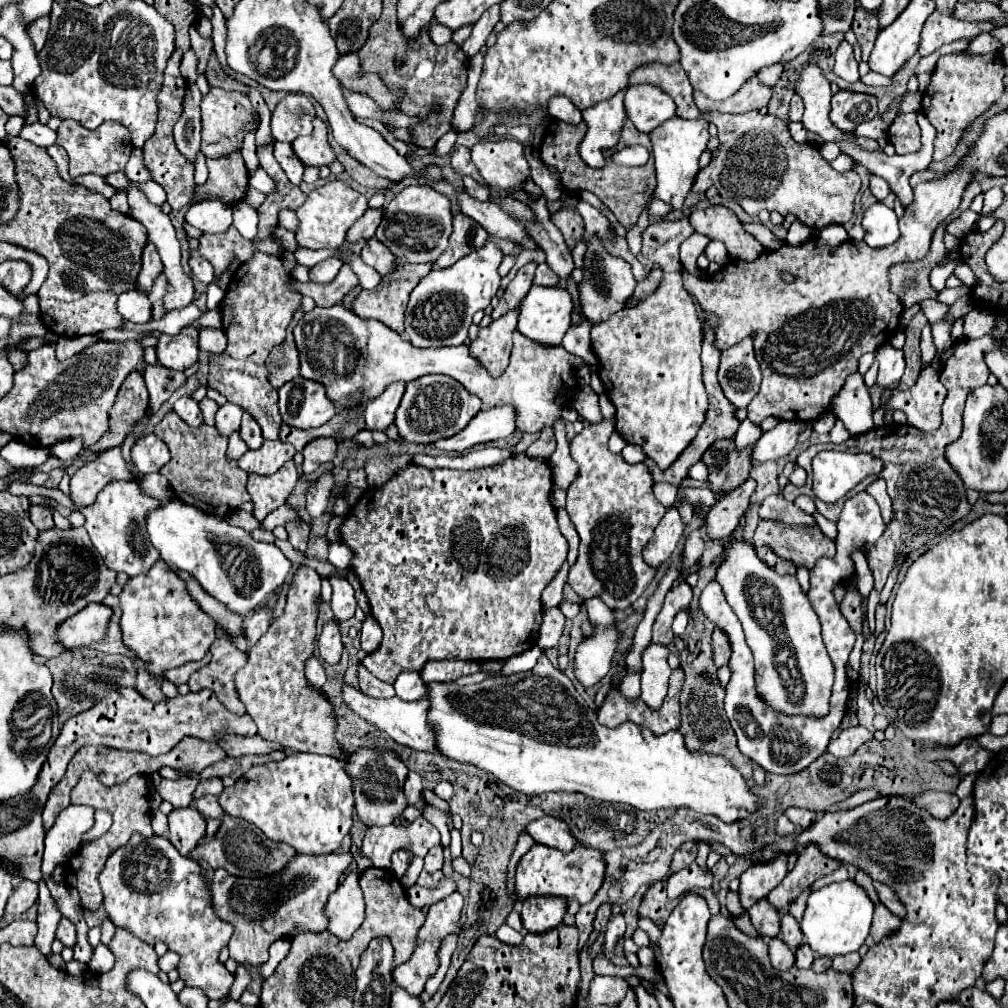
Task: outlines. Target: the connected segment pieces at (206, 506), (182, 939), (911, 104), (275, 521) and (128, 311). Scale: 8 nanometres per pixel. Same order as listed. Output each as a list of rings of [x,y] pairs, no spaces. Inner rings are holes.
[[[169,411],[159,425],[155,425],[153,433],[163,439],[171,451],[171,461],[161,467],[161,475],[169,479],[175,497],[217,517],[227,517],[231,511],[251,501],[245,489],[247,473],[239,469],[235,459],[227,457],[227,437],[223,437],[215,427],[205,423],[201,427],[189,427],[175,411]]]
[[[133,835],[127,845],[111,853],[99,875],[99,883],[105,895],[105,911],[109,919],[115,923],[115,927],[123,927],[147,943],[157,943],[157,941],[167,943],[169,951],[181,955],[181,963],[177,969],[185,985],[203,989],[209,999],[221,999],[229,995],[235,977],[219,961],[219,953],[229,943],[233,935],[233,925],[215,915],[211,897],[205,887],[205,871],[193,859],[179,855],[179,851],[169,843],[167,837],[153,835],[145,839],[141,835]]]
[[[906,92],[899,106],[899,113],[918,112],[921,109],[921,100],[922,95],[919,92]]]
[[[284,504],[264,519],[262,527],[265,530],[272,531],[277,526],[284,526],[289,521],[296,521],[297,518],[300,520],[297,511],[288,504]]]
[[[139,287],[127,293],[121,293],[117,299],[117,309],[125,319],[133,323],[147,323],[151,319],[151,301],[149,295],[143,293]]]

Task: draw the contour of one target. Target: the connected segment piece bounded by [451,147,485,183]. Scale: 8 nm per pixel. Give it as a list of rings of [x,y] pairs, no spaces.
[[[457,147],[451,155],[451,165],[457,173],[461,175],[471,175],[475,177],[479,183],[485,183],[481,177],[479,177],[479,171],[475,169],[473,161],[471,161],[471,149],[469,147]]]

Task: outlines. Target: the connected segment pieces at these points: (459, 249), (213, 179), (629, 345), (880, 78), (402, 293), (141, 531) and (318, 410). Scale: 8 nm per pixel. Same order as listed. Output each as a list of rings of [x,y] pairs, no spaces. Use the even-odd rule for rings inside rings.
[[[457,213],[453,215],[453,233],[449,237],[449,247],[439,255],[435,265],[451,267],[461,257],[469,255],[475,249],[481,249],[485,241],[487,241],[487,231],[479,223],[471,221],[471,217]]]
[[[229,153],[227,157],[207,159],[209,177],[203,185],[195,185],[194,193],[200,196],[213,195],[222,203],[243,201],[249,187],[249,171],[239,153]]]
[[[659,219],[655,223],[649,223],[647,229],[641,233],[643,249],[641,253],[663,271],[663,281],[659,289],[641,301],[633,309],[621,309],[619,313],[613,313],[607,321],[593,325],[591,329],[591,345],[599,361],[599,377],[605,385],[605,393],[609,395],[611,403],[615,405],[615,429],[617,433],[633,445],[639,445],[647,457],[657,461],[661,469],[669,467],[679,453],[693,441],[697,435],[705,411],[707,411],[707,393],[701,381],[703,369],[701,369],[701,341],[703,341],[703,323],[697,313],[697,305],[693,297],[683,289],[683,265],[679,259],[679,245],[693,233],[693,227],[689,225],[689,219]]]
[[[870,71],[867,75],[861,77],[861,81],[868,86],[887,86],[892,83],[890,77]]]
[[[397,263],[395,269],[387,275],[381,277],[379,285],[375,289],[369,291],[361,291],[353,303],[353,311],[363,317],[363,319],[379,319],[381,323],[385,323],[387,327],[391,327],[397,333],[405,331],[405,309],[407,309],[407,301],[409,295],[413,291],[413,287],[419,283],[419,279],[423,279],[427,273],[433,271],[433,263],[427,265],[407,265],[407,263]]]
[[[11,481],[7,485],[7,491],[13,495],[27,495],[27,497],[31,497],[31,495],[48,496],[58,504],[83,513],[85,515],[85,529],[91,537],[93,547],[99,551],[105,565],[113,571],[123,571],[127,575],[147,573],[151,569],[151,565],[159,559],[159,551],[151,545],[151,541],[147,537],[147,529],[145,529],[145,513],[149,509],[155,509],[159,505],[159,501],[143,495],[139,491],[139,483],[111,481],[97,495],[97,501],[86,507],[76,507],[70,498],[58,488],[37,487],[37,485],[29,485],[23,481]]]
[[[301,375],[278,389],[278,396],[283,423],[291,427],[319,427],[337,413],[335,403],[327,397],[323,385],[319,385],[317,381],[307,381]]]

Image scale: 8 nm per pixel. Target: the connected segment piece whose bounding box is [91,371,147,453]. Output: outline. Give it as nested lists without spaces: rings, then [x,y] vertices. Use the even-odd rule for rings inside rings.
[[[141,371],[129,373],[123,381],[115,405],[109,413],[109,431],[91,447],[91,451],[99,453],[123,443],[125,435],[131,433],[133,425],[145,415],[147,411],[147,387],[143,381]]]

